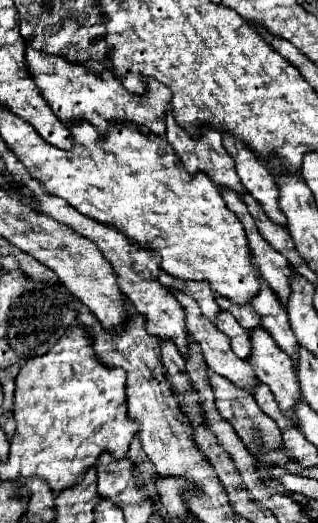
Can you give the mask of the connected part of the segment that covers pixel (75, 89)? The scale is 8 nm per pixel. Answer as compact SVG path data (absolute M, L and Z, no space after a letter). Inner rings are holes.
M26 44L26 66L40 94L62 122L88 120L102 134L108 130L108 122L134 122L144 128L144 132L158 136L166 132L164 116L170 110L170 90L158 84L158 80L146 80L144 94L132 94L124 90L110 70L94 72L82 64L70 64L70 60L62 60L62 56L46 56L46 52L38 52L30 48L30 44Z

